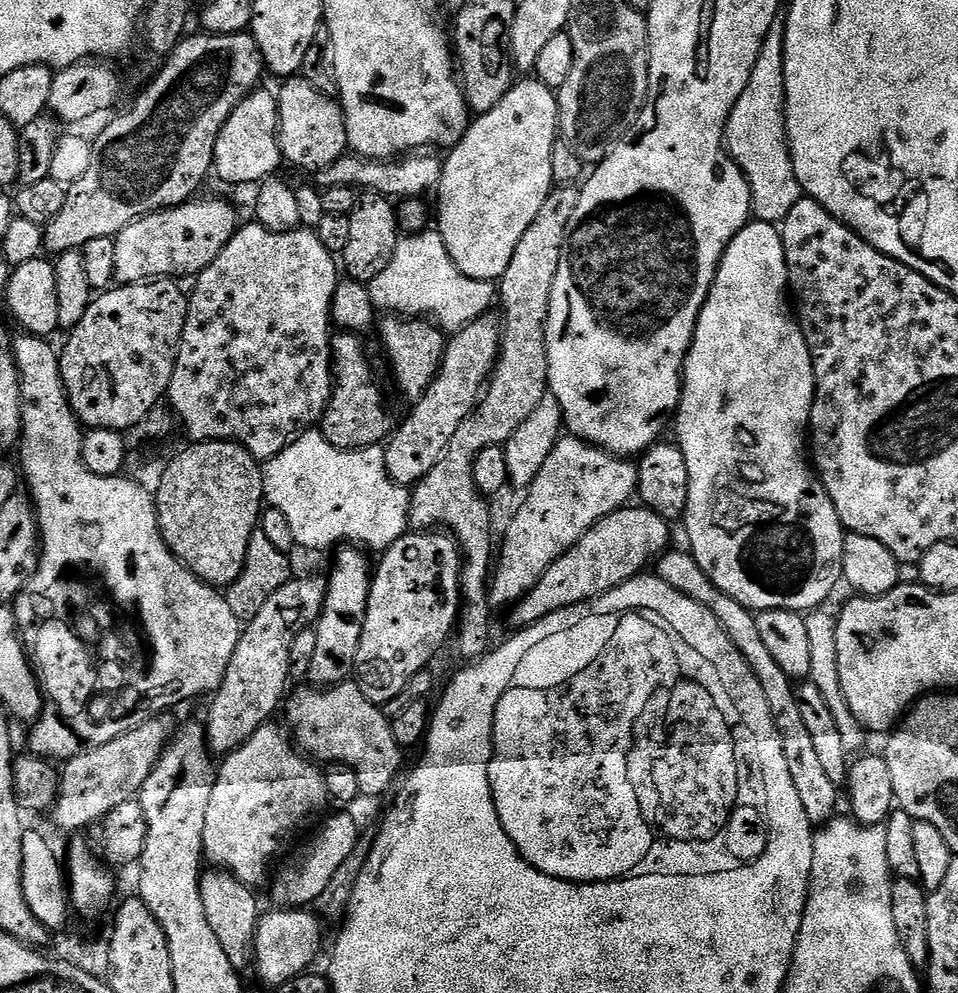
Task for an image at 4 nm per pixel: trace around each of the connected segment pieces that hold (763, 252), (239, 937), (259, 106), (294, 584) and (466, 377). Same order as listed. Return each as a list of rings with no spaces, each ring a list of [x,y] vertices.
[[[753,219],[732,239],[730,246],[724,251],[708,301],[700,311],[696,333],[692,335],[692,347],[688,349],[688,357],[684,359],[684,391],[680,394],[680,407],[676,409],[674,428],[676,424],[675,439],[686,458],[686,470],[690,478],[688,509],[684,511],[682,517],[682,525],[684,524],[685,530],[688,531],[687,547],[690,549],[690,554],[698,562],[698,566],[702,566],[704,573],[712,579],[714,586],[718,586],[718,590],[742,602],[742,606],[752,609],[757,614],[766,610],[790,610],[807,614],[827,605],[824,603],[831,598],[832,591],[836,587],[841,587],[844,579],[842,546],[846,529],[838,518],[838,510],[834,510],[830,494],[824,489],[824,484],[806,455],[806,445],[810,440],[812,407],[815,401],[816,375],[812,355],[804,332],[800,329],[800,321],[790,307],[788,267],[780,229],[775,224]]]
[[[208,870],[201,875],[202,906],[206,906],[206,922],[210,922],[222,950],[226,950],[226,958],[230,958],[230,966],[238,970],[251,969],[256,955],[256,928],[260,925],[262,908],[256,905],[256,896],[249,885],[229,872]]]
[[[265,90],[251,92],[226,118],[219,132],[218,142],[215,143],[215,158],[213,171],[215,176],[228,184],[252,184],[275,177],[282,165],[280,154],[280,111],[278,99]]]
[[[304,576],[288,581],[255,618],[243,625],[234,658],[224,675],[224,684],[211,697],[206,735],[209,749],[223,758],[242,746],[264,724],[273,719],[276,707],[283,705],[289,691],[290,646],[304,628],[315,625],[326,598],[327,583],[316,576]]]
[[[485,314],[447,341],[440,369],[432,379],[432,385],[415,401],[412,413],[405,418],[401,428],[399,425],[391,433],[383,449],[386,470],[395,483],[414,486],[426,474],[430,474],[430,470],[434,470],[444,456],[446,446],[450,446],[450,438],[458,434],[458,426],[462,426],[464,419],[477,408],[492,369],[500,359],[501,339],[501,321],[497,317],[495,320],[492,314]]]

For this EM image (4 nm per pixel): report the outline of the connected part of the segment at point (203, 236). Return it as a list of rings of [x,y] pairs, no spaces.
[[[193,199],[186,204],[179,204],[177,208],[165,208],[163,212],[152,212],[140,220],[135,220],[130,226],[126,226],[114,237],[114,270],[116,271],[115,283],[143,284],[150,280],[162,280],[165,278],[181,278],[189,276],[195,278],[206,271],[210,262],[222,254],[226,242],[236,233],[238,221],[236,212],[224,200],[200,200]]]

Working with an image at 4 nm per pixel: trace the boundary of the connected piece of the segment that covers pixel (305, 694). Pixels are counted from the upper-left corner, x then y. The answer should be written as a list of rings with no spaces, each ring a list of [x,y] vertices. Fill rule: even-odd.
[[[345,682],[323,690],[315,686],[301,688],[304,689],[296,693],[293,691],[286,700],[289,724],[287,727],[290,729],[300,751],[307,754],[311,759],[323,762],[328,766],[344,764],[347,768],[352,768],[354,774],[358,774],[361,797],[380,796],[392,783],[395,785],[397,783],[396,775],[400,772],[400,755],[402,755],[400,743],[394,738],[390,721],[384,717],[383,711],[377,705],[371,704],[364,697],[359,684]]]

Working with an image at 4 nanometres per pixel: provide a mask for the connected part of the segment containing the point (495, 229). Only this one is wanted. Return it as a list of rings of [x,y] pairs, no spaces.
[[[520,78],[512,88],[494,106],[494,110],[479,113],[469,123],[466,134],[453,144],[448,157],[443,157],[440,169],[440,225],[438,231],[450,250],[450,258],[466,274],[475,280],[499,281],[522,234],[530,230],[530,222],[538,218],[538,210],[547,202],[552,193],[553,182],[550,174],[550,154],[558,143],[558,125],[560,123],[560,101],[557,93],[547,88],[541,80]]]

